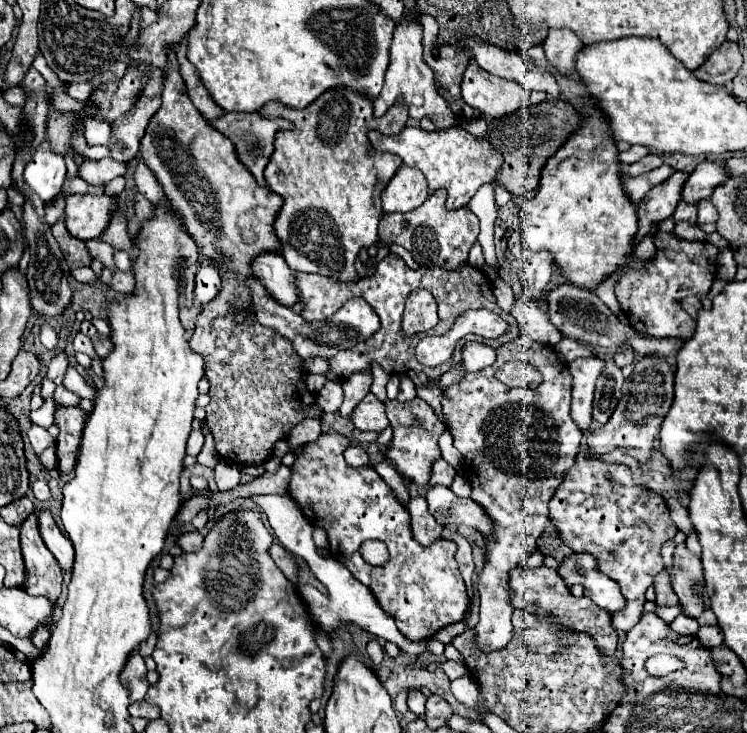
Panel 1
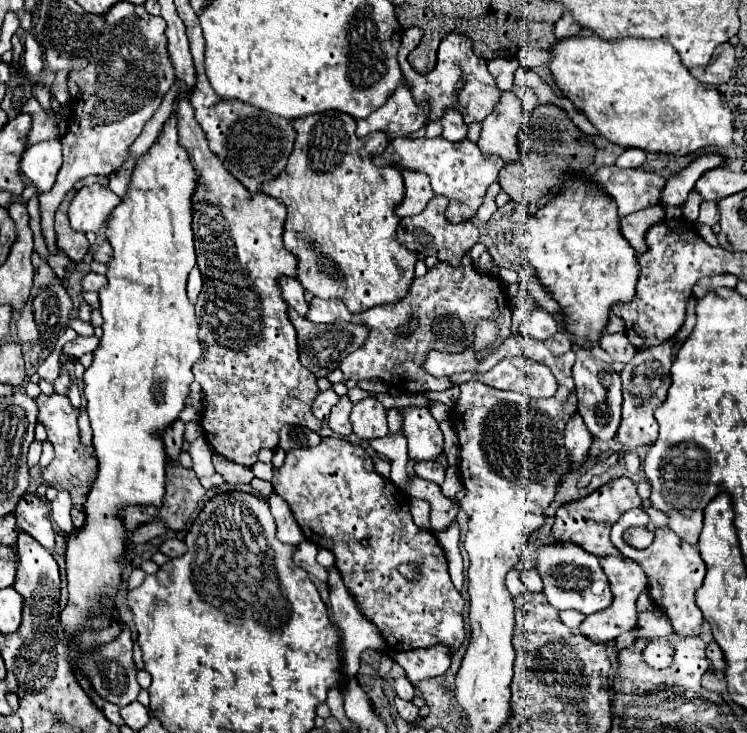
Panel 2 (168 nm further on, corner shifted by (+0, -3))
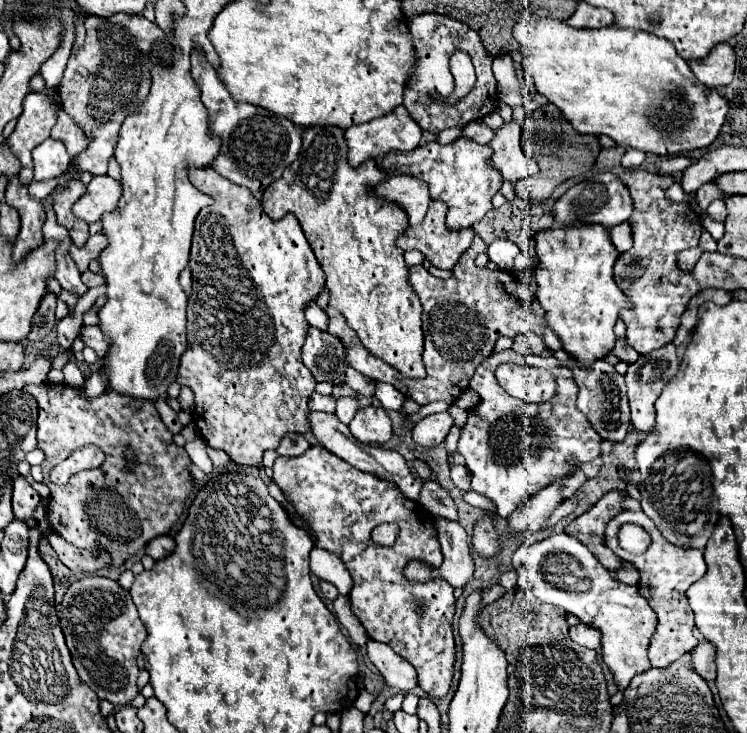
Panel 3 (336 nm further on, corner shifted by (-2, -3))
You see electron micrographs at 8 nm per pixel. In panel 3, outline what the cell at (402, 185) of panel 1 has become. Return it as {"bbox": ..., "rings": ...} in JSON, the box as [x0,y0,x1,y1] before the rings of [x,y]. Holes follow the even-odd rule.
{"bbox":[376,176,430,226],"rings":[[[388,176],[378,184],[376,196],[388,202],[396,202],[404,212],[408,214],[410,226],[416,226],[422,222],[428,204],[430,204],[430,192],[428,184],[412,178],[412,176]]]}

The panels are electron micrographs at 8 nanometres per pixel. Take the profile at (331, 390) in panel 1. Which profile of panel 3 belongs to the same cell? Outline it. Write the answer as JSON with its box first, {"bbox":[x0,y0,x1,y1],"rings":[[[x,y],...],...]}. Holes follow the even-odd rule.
{"bbox":[308,394,336,414],"rings":[[[312,394],[310,400],[308,400],[308,408],[310,410],[320,410],[320,412],[328,412],[328,414],[334,414],[334,408],[336,408],[336,400],[332,396],[322,396],[322,394]]]}

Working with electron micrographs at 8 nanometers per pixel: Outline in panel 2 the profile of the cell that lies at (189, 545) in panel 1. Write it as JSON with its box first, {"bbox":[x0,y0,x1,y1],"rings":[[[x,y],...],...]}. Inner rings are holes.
{"bbox":[160,538,188,558],"rings":[[[170,538],[170,540],[162,542],[160,552],[164,552],[164,554],[170,556],[170,558],[178,558],[178,556],[186,554],[186,548],[188,548],[188,546],[186,546],[184,540],[180,540],[180,538]]]}

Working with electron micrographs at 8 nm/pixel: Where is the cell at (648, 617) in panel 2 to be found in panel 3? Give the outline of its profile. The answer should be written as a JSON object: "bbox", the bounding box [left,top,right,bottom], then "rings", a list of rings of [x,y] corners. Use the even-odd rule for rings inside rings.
{"bbox":[512,534,656,692],"rings":[[[554,534],[542,542],[522,544],[512,556],[512,566],[518,574],[518,588],[540,602],[564,608],[578,616],[582,624],[600,630],[602,660],[610,668],[618,690],[624,692],[636,674],[650,670],[648,644],[656,628],[656,613],[636,586],[618,582],[580,540]]]}

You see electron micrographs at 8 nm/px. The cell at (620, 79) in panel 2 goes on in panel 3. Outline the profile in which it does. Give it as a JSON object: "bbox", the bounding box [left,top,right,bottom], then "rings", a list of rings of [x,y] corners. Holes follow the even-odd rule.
{"bbox":[512,10,728,156],"rings":[[[526,10],[520,12],[512,32],[524,54],[522,68],[526,82],[530,82],[538,94],[548,98],[548,102],[552,102],[580,134],[606,134],[616,144],[666,156],[710,146],[726,120],[728,102],[716,88],[708,88],[696,80],[688,62],[678,56],[674,44],[660,36],[652,36],[652,32],[616,28],[614,24],[582,30],[572,28],[562,20],[530,16]]]}

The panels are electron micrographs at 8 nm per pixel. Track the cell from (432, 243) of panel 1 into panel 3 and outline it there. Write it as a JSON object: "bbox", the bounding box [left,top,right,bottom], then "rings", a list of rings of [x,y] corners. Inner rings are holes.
{"bbox":[396,200,474,270],"rings":[[[432,200],[430,208],[428,208],[428,212],[424,216],[424,220],[418,226],[412,226],[406,232],[402,232],[398,236],[398,240],[396,240],[396,246],[400,250],[404,250],[404,252],[408,252],[408,250],[420,250],[426,256],[426,260],[430,260],[432,266],[452,270],[454,264],[458,262],[460,254],[470,246],[470,242],[474,238],[474,230],[472,228],[462,228],[462,230],[454,232],[454,230],[446,228],[444,220],[446,220],[446,204]]]}

